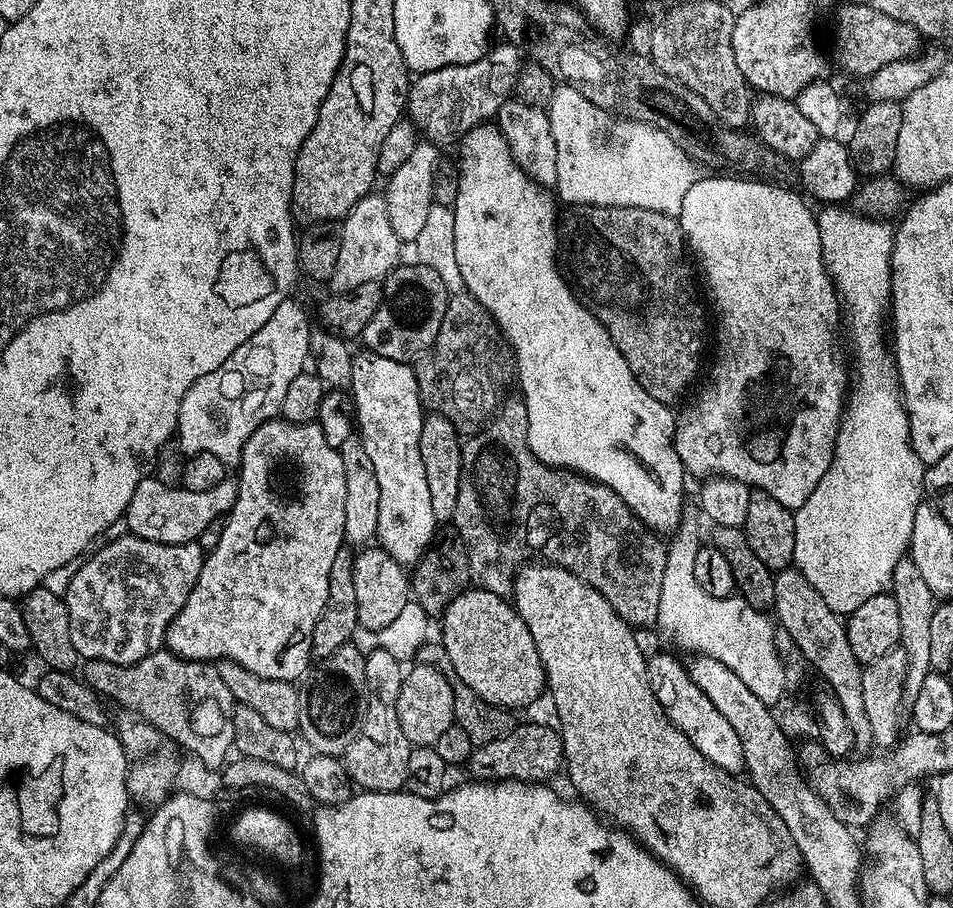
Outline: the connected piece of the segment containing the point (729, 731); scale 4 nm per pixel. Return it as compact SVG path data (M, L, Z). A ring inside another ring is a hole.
M660 652L657 656L649 655L648 681L652 683L654 694L662 706L662 710L670 718L670 722L674 722L674 726L678 726L678 730L682 730L682 734L686 734L686 738L690 738L690 742L694 742L694 746L703 756L710 762L714 762L714 766L727 772L740 774L745 771L742 742L738 742L738 734L735 733L734 726L730 726L730 722L726 722L726 718L714 706L714 702L710 702L710 698L706 698L704 691L692 681L688 669L683 663L679 664L668 652Z

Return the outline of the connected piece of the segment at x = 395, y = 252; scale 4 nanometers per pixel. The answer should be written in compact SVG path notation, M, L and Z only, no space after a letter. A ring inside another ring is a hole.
M369 194L359 200L339 225L340 249L338 263L330 281L333 293L349 292L366 282L383 281L384 277L401 263L400 248L402 242L390 226L390 214L386 214L386 202L383 195Z

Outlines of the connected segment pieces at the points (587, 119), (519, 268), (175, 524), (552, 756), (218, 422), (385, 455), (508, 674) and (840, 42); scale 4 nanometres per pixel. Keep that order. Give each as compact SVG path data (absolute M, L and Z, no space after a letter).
M565 84L556 87L546 111L558 150L554 192L561 201L565 200L565 205L645 208L679 217L686 190L701 179L702 172L670 134L639 122L608 124L609 113Z
M495 123L480 124L474 130L470 130L459 141L460 160L460 181L458 182L458 198L452 208L454 214L454 258L458 258L458 270L462 274L464 291L469 292L473 298L483 306L494 318L494 322L500 327L500 333L512 347L514 357L514 376L520 380L520 392L524 405L526 406L526 418L528 419L528 445L530 450L540 459L543 464L549 464L552 468L559 468L569 472L588 477L589 480L597 480L602 486L614 490L626 506L642 523L651 528L657 534L672 534L679 526L680 515L686 505L684 499L684 479L686 473L684 464L678 458L676 449L676 417L677 413L669 405L658 402L658 398L650 398L646 390L634 378L634 370L622 358L618 346L610 338L606 326L591 312L587 303L579 295L572 293L570 285L564 281L560 268L556 265L556 252L558 256L558 216L556 220L556 204L551 191L545 190L541 185L534 183L532 179L520 169L514 162L510 150L506 146L504 136Z
M145 478L138 482L138 490L134 490L134 498L130 498L130 506L124 511L123 519L128 520L127 531L150 542L196 542L202 530L206 530L216 518L227 517L236 501L236 486L235 479L226 478L218 482L218 486L210 486L210 490L190 490L183 486L163 484L155 478Z
M517 723L502 738L489 744L473 747L472 757L469 758L466 765L466 771L472 775L469 777L476 782L495 782L497 780L551 781L551 776L564 768L564 747L559 731L551 723L549 724Z
M285 298L274 310L274 314L250 339L238 346L218 370L210 370L182 398L182 406L178 412L178 422L176 423L176 436L178 437L178 447L185 454L195 454L198 452L209 452L225 462L236 462L240 459L240 451L244 448L246 438L258 430L267 420L274 420L280 416L282 398L286 398L286 390L294 378L298 378L300 372L305 371L304 364L310 357L310 349L314 339L314 332L308 329L308 316L295 304L295 299Z
M364 350L352 357L352 383L350 385L350 395L352 398L352 406L356 410L356 428L362 446L366 450L366 455L374 462L374 474L378 474L378 530L375 539L378 541L379 547L386 550L386 554L390 554L390 558L394 558L400 564L405 566L414 566L422 558L422 554L427 550L428 544L432 541L433 536L437 535L438 525L434 518L434 510L430 506L430 490L426 483L426 469L422 467L422 450L418 450L418 438L422 438L422 422L426 415L426 409L420 402L418 394L418 378L416 377L415 367L411 363L403 364L402 362L394 362L394 358L382 358L382 354L374 354L373 352Z
M469 587L461 592L450 606L446 606L442 617L444 625L440 628L439 639L442 641L446 654L450 654L450 663L458 673L458 678L478 694L486 702L505 710L524 708L532 704L546 692L544 667L542 658L538 658L538 646L534 646L534 638L530 630L526 630L526 622L516 612L515 607L505 597L490 594L485 588Z
M852 2L836 12L836 64L844 72L867 78L890 62L911 60L921 48L922 37L917 28L898 22L888 14L878 14L878 10L870 10L870 6Z

